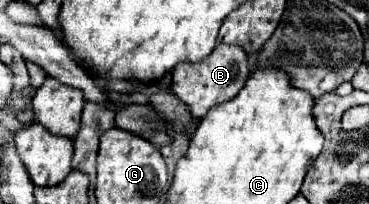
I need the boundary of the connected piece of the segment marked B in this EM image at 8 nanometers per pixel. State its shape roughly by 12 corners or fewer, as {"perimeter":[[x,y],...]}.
{"perimeter":[[220,42],[172,70],[174,94],[194,118],[232,100],[250,74],[248,54]]}

